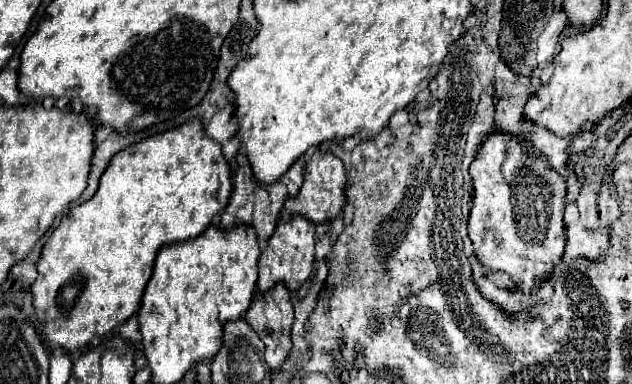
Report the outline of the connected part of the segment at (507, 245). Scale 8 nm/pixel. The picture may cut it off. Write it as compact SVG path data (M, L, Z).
M491 132L481 140L475 150L475 162L469 166L469 174L475 186L473 208L469 214L469 236L477 258L493 272L503 270L511 274L515 286L521 286L525 292L535 292L563 258L563 206L567 180L551 168L545 156L533 152L533 146L527 140L503 132Z

